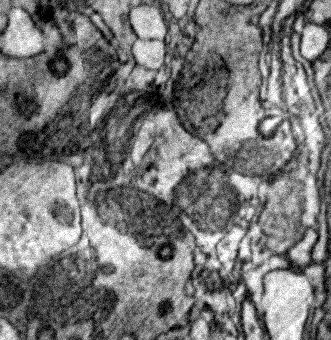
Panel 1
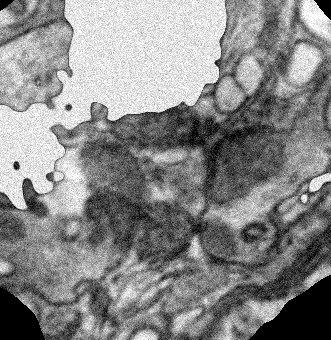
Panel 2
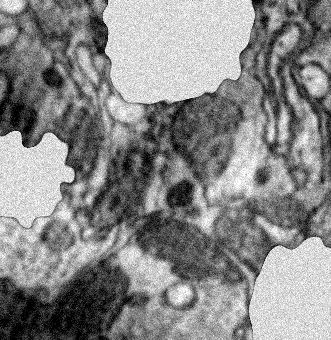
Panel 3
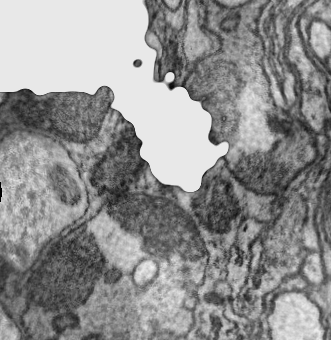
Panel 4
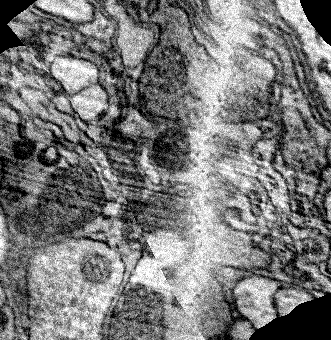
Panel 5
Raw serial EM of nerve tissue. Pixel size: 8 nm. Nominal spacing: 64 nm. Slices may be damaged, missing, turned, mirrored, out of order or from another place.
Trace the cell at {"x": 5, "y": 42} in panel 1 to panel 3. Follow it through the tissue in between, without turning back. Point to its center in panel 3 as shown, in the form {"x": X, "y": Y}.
{"x": 8, "y": 35}

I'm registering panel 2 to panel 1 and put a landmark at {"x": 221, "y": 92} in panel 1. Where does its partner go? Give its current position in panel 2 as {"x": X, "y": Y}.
{"x": 254, "y": 174}

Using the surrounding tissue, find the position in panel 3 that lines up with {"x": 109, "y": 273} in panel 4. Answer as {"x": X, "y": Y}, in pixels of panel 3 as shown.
{"x": 136, "y": 296}

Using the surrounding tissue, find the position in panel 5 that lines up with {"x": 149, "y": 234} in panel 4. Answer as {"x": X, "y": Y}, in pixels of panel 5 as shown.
{"x": 180, "y": 225}

